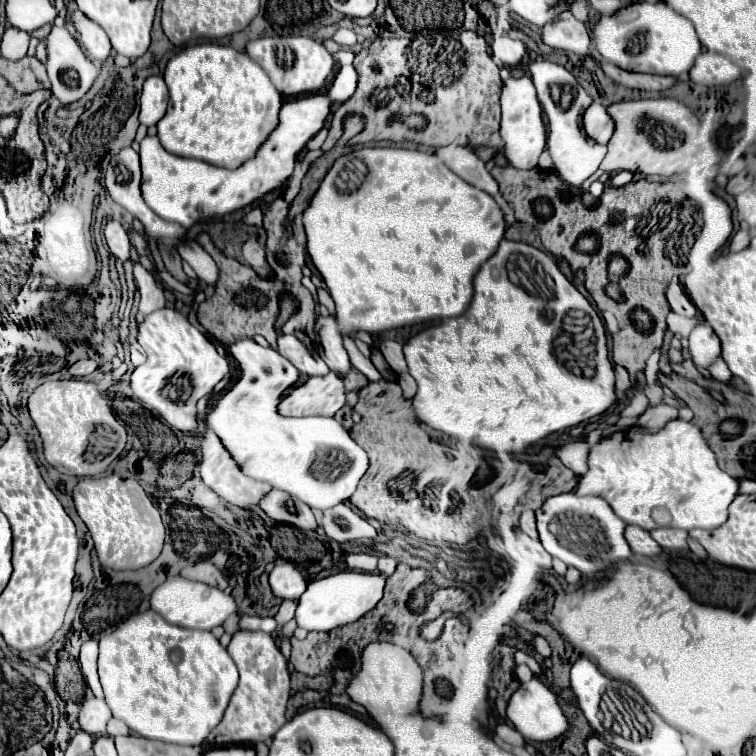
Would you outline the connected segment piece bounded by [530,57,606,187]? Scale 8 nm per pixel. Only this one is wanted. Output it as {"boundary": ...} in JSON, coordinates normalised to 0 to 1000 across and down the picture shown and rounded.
{"boundary":[[[717,75],[701,83],[701,102],[706,107],[714,139],[725,157],[722,197],[733,213],[735,229],[749,242],[762,247],[770,239],[775,239],[780,231],[786,231],[796,210],[802,208],[802,192],[786,189],[786,184],[780,184],[775,173],[770,173],[770,147],[780,142],[783,128],[767,115],[767,110],[759,104],[759,99],[749,89],[730,83],[725,78],[717,78]]]}

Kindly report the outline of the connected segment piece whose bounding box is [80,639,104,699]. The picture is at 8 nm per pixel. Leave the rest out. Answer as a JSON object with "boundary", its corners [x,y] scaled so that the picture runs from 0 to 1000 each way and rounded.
{"boundary":[[[119,845],[119,848],[114,848],[108,853],[108,861],[106,861],[106,885],[108,885],[111,901],[116,903],[122,917],[130,925],[138,925],[138,917],[135,917],[135,909],[132,909],[132,901],[130,901],[130,890],[127,890],[127,872],[130,872],[130,848]]]}

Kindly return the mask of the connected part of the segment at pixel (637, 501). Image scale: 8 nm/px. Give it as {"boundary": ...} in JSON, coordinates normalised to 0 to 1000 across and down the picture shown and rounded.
{"boundary":[[[889,554],[881,565],[870,570],[854,570],[852,565],[833,565],[794,581],[778,599],[778,623],[765,634],[759,652],[765,655],[791,655],[807,665],[815,681],[854,702],[870,697],[862,684],[865,673],[881,673],[886,679],[886,697],[892,700],[947,700],[963,687],[963,668],[974,657],[976,636],[955,623],[947,612],[947,602],[934,589],[926,567],[913,557]]]}

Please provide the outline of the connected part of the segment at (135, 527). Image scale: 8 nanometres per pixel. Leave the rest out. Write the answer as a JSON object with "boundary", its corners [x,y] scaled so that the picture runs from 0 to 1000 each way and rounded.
{"boundary":[[[143,628],[132,634],[108,634],[98,644],[98,668],[124,713],[124,726],[135,750],[188,753],[209,739],[217,724],[220,697],[209,673],[196,668],[196,655],[177,634]]]}

